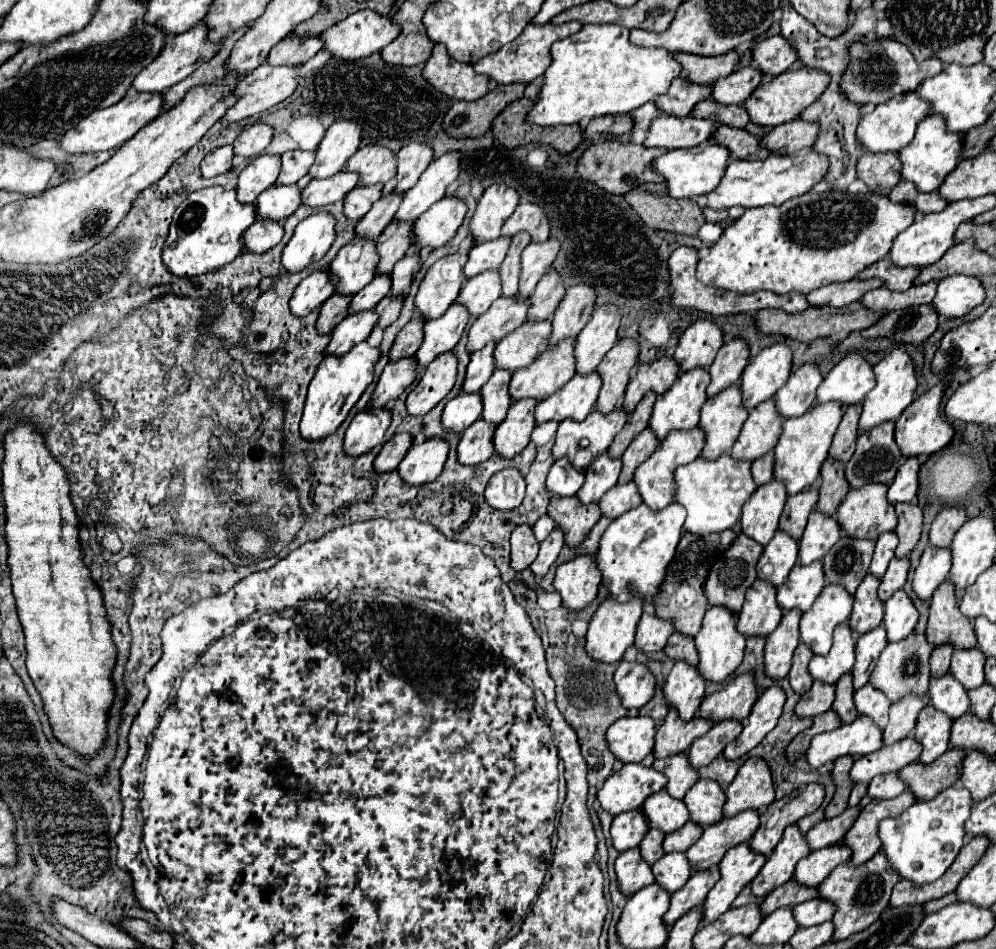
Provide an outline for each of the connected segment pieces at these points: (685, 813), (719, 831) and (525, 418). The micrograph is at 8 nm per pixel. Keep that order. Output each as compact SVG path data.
M665 790L651 794L643 804L643 814L651 828L659 828L665 834L679 830L689 820L689 810L683 800L673 800Z
M745 810L733 818L721 818L703 830L703 836L687 850L695 870L707 870L721 862L725 852L741 842L751 840L759 828L759 810Z
M517 400L511 404L507 418L495 430L495 452L505 458L513 458L529 444L531 432L535 428L535 406L537 400Z

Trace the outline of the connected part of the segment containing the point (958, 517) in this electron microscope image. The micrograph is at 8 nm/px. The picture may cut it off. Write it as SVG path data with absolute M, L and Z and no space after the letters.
M943 508L933 524L931 524L931 532L929 532L929 542L935 548L947 548L955 536L955 532L965 524L967 514L961 508Z

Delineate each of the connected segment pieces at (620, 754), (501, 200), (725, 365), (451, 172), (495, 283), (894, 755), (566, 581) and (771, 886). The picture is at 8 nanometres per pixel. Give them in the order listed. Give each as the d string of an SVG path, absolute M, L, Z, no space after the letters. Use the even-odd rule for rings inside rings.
M625 716L607 732L607 744L621 762L641 762L653 752L655 720L649 716Z
M503 182L491 184L483 192L469 226L473 240L481 244L501 236L501 226L513 214L517 204L519 204L519 194L515 188Z
M731 338L725 342L715 358L715 362L709 366L711 372L711 384L707 386L707 396L713 396L727 386L735 384L749 364L749 344L743 338Z
M445 152L441 158L435 158L419 182L405 192L395 220L417 220L417 216L445 196L445 188L457 180L459 168L461 152Z
M489 270L485 274L469 278L455 302L467 306L471 316L481 316L499 296L501 296L501 276L497 270Z
M907 736L905 740L899 740L897 744L883 746L877 752L871 752L869 756L857 758L853 768L851 768L851 780L855 784L873 780L879 774L889 774L895 770L901 770L909 762L919 760L921 754L921 744L915 740L915 736Z
M581 554L569 562L557 566L555 572L555 590L563 598L563 606L569 612L579 612L581 608L589 606L601 584L601 570L597 568L595 556Z
M791 824L785 828L781 842L775 846L771 856L767 858L767 864L761 868L761 872L751 882L753 894L757 898L765 898L769 892L773 892L777 886L791 880L795 872L795 864L805 858L811 852L805 834L801 834L797 824Z

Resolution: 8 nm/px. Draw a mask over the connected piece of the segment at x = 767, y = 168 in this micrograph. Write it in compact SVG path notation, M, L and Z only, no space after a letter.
M811 148L807 152L795 154L795 156L783 156L783 154L769 154L767 160L733 160L721 184L707 194L707 206L713 210L731 208L731 206L781 206L783 202L797 198L805 192L809 192L815 184L819 184L825 174L829 172L829 158L819 156L819 152L813 152Z

